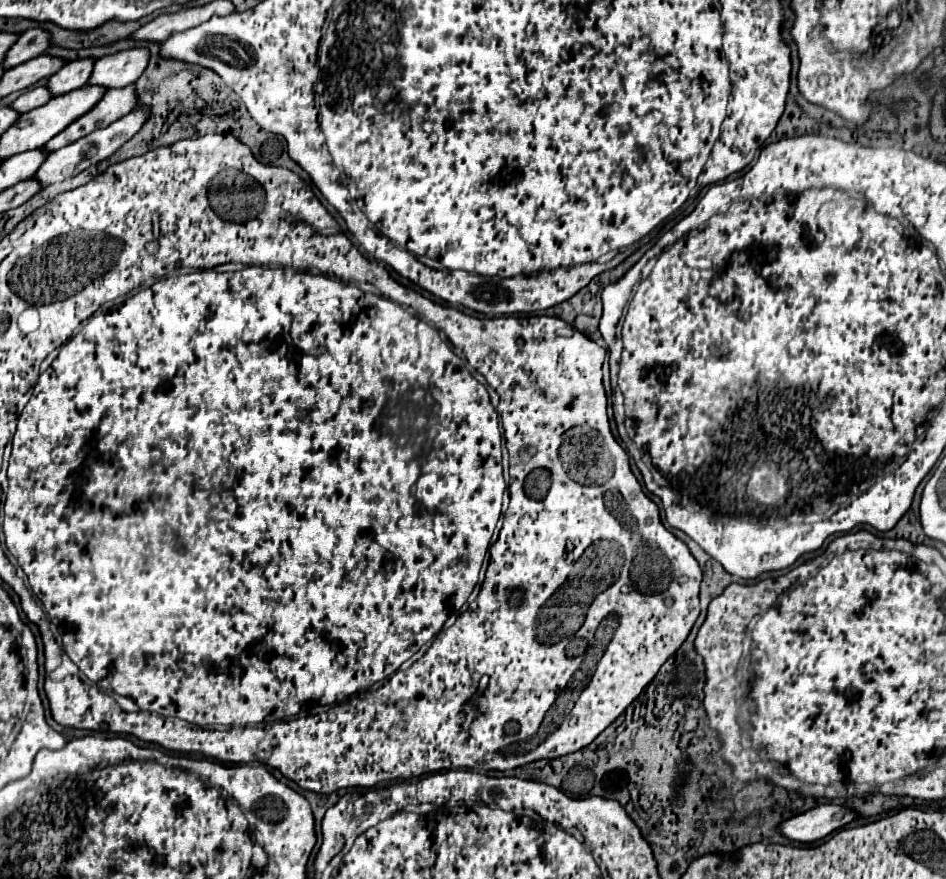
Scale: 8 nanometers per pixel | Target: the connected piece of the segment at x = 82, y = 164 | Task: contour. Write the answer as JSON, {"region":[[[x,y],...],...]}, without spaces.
{"region":[[[144,105],[136,107],[132,113],[120,117],[120,119],[114,121],[112,125],[108,125],[108,127],[104,127],[104,129],[96,129],[96,131],[92,131],[90,135],[86,135],[86,137],[82,137],[82,139],[78,139],[78,141],[74,141],[74,143],[70,143],[70,145],[66,145],[66,147],[62,147],[62,149],[50,153],[48,159],[44,161],[44,165],[38,169],[38,173],[36,173],[34,177],[42,183],[42,187],[48,187],[48,185],[52,185],[52,183],[64,181],[66,177],[78,175],[80,171],[84,171],[84,169],[96,165],[96,163],[108,159],[110,155],[114,155],[128,139],[132,139],[132,137],[144,127],[144,123],[148,121],[148,117],[150,117],[150,107],[144,107]]]}

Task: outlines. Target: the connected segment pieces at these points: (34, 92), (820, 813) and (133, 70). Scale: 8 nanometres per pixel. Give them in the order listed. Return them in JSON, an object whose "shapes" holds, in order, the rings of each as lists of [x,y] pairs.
{"shapes":[[[[42,85],[42,87],[32,87],[26,93],[22,93],[10,107],[16,109],[16,111],[20,111],[20,113],[28,113],[28,111],[32,111],[32,109],[48,103],[50,99],[52,99],[52,95],[48,93],[48,87]]],[[[818,805],[810,811],[798,813],[790,819],[784,819],[778,825],[778,831],[790,839],[800,843],[812,843],[824,839],[832,831],[848,825],[856,817],[854,811],[840,805]]],[[[132,47],[132,49],[106,55],[96,61],[88,83],[104,85],[106,89],[126,87],[142,75],[144,67],[148,65],[148,59],[150,59],[148,47]]]]}

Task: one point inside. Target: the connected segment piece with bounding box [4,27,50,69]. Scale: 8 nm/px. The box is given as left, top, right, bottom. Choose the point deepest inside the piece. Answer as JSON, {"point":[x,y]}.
{"point":[34,42]}

